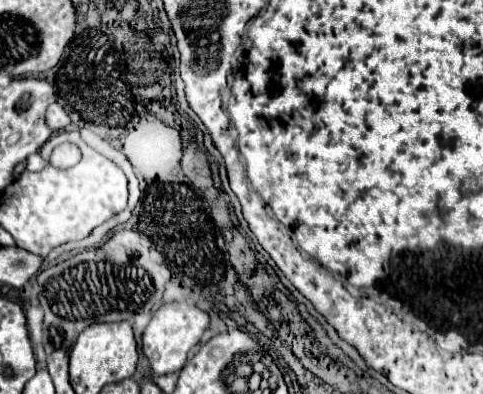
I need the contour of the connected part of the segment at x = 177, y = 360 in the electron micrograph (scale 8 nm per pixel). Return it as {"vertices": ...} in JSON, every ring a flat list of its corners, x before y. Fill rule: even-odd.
{"vertices":[[186,302,160,306,154,312,154,316,152,316,152,320,150,320,150,324,142,336,142,352,150,360,152,372,156,376,180,372,182,366,186,364,188,352,200,342,206,328,208,328,208,314,198,310,196,306,190,306]]}

